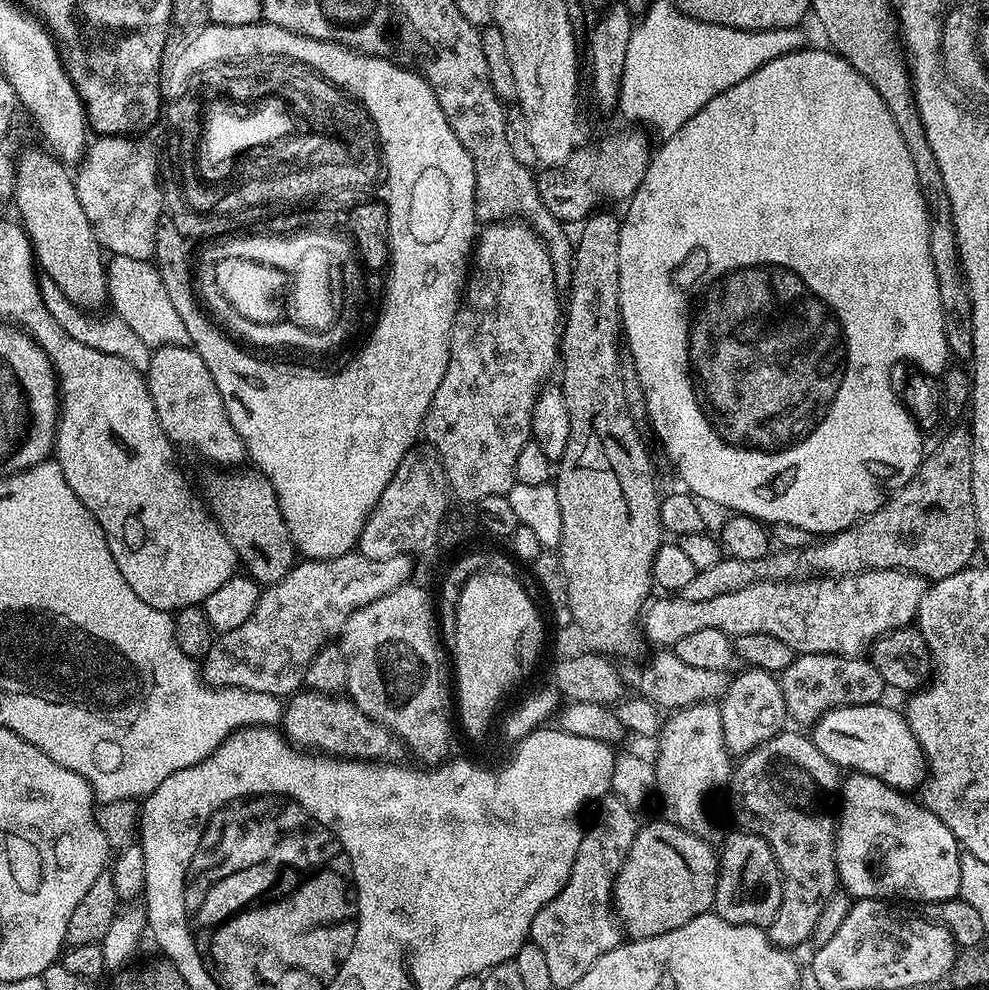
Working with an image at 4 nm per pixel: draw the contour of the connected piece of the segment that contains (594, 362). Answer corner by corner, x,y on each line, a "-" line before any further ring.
596,210
591,213
586,220
579,225
580,237
575,237
574,240
574,255
572,257
572,278
570,283
566,288
566,307
562,312
562,331
560,333
560,350
558,353
559,359
562,361
562,367
559,369
560,372
560,381
558,381
558,387
560,393
566,398
566,410
570,413
570,442
566,442
566,454
562,454
562,458
558,461
558,467
554,472
554,485
557,492
558,505
562,514
562,536
561,542
558,547
558,555
561,560
562,570
565,574
566,580
566,590
569,591
569,604
570,604
570,614
572,615
572,623
576,628
580,627
580,632
584,635
584,640
589,649
593,652
601,653
609,658
617,658
616,656
636,656
640,651
643,650
644,644
646,645
646,637
642,631
642,613
645,610
646,605
649,603
650,597
652,595
652,590
654,591
654,583
652,577
652,567
654,566
654,560
656,552
659,551
660,545
662,543
662,527
660,523
660,504
661,504
661,493
656,493
656,472
652,469
652,462
648,458
648,452
644,449
644,442
640,438
639,432
636,430
638,428
638,422
633,419
630,414
630,410
626,406
626,398
624,397
624,391
622,390
622,382
620,381
620,358
622,355
622,325
620,322
620,291
618,290
618,234
620,233
620,220
618,219
617,213
616,216
612,212
600,212
601,210

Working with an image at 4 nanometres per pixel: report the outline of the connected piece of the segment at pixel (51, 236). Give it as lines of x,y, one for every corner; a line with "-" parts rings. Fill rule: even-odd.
32,148
19,153
14,193
14,205
20,211
18,220
32,243
39,271
50,277
74,306
92,314
95,308
109,303
106,256
96,241
86,210
82,210
82,202
78,202
73,173
55,156
44,152

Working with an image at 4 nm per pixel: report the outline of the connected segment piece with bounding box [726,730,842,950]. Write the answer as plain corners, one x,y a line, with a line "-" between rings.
785,730
779,732
774,738
770,738
766,742
762,742
762,746
758,746
753,752
747,752
745,756
739,757
738,763
735,765
734,771
730,777
730,783
727,785
728,804
732,807
732,816
737,820
739,827
745,832
753,832
758,834
770,846
770,850
774,854
774,858
778,862
778,870
782,878
782,902
778,906
778,910
774,914
774,922
770,922
767,926
768,937
772,944
785,950
796,950
799,944
808,944
814,934
814,926
818,926
818,918
822,915
822,910
826,907
826,902
830,902
830,898
838,891
838,877
836,874
836,826
837,821
828,817
828,803
833,803
834,797
839,793
842,783
841,769
837,768
834,762
830,762
830,758
826,758
826,754
822,754
822,750
818,750
818,746
814,746
814,742
807,735
804,736
800,732
791,732

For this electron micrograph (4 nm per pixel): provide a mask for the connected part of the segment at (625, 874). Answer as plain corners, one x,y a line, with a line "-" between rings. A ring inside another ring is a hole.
663,818
652,820
637,831
628,858
616,875
614,915
634,940
678,930
715,905
717,871
718,852
709,841

